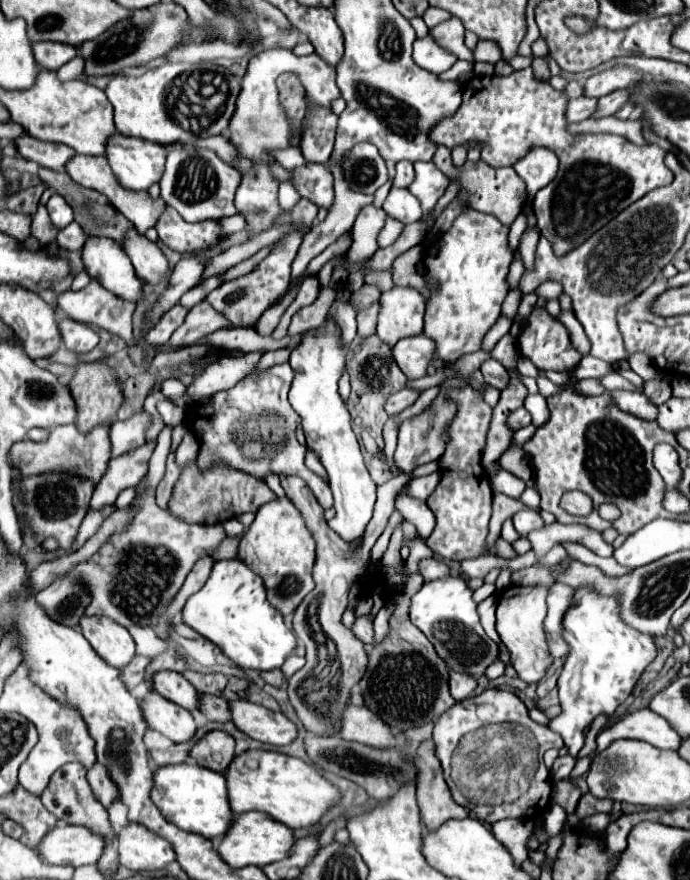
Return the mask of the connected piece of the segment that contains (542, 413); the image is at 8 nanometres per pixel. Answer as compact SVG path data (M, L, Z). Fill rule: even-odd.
M537 392L537 394L527 394L527 398L525 398L525 408L527 408L529 414L533 416L533 424L535 424L535 426L545 424L549 412L547 412L545 398L543 398L539 392Z

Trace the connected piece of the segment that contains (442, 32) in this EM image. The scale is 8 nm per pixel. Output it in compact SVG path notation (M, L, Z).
M449 18L445 22L441 22L439 26L431 28L429 34L433 34L433 38L447 50L451 50L459 60L469 60L474 62L473 52L463 44L463 36L465 36L465 28L461 24L461 20Z

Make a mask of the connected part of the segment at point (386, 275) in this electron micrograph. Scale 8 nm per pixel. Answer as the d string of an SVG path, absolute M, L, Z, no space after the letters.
M375 272L375 274L369 274L367 276L367 282L373 282L381 288L381 292L389 290L393 286L393 280L391 280L391 272Z

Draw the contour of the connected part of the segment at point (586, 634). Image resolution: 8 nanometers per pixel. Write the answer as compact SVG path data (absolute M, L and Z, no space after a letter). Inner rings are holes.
M591 586L575 590L563 618L563 640L569 646L557 680L563 712L549 722L549 728L563 738L569 754L577 758L585 742L585 728L595 716L611 716L615 712L615 708L631 694L643 670L655 660L657 648L653 636L641 634L641 630L633 630L633 626L625 624L621 618L619 596L603 596Z

